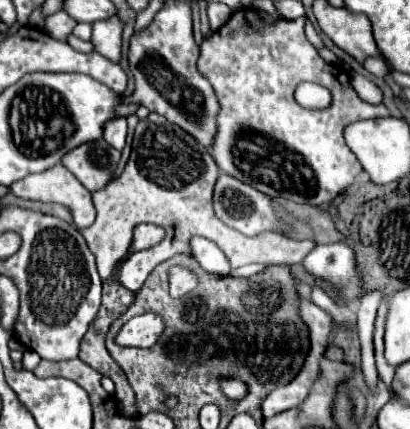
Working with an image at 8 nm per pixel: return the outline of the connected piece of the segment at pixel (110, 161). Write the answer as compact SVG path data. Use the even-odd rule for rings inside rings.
M104 139L84 143L62 157L62 165L88 189L104 189L120 161L120 151L110 147Z

